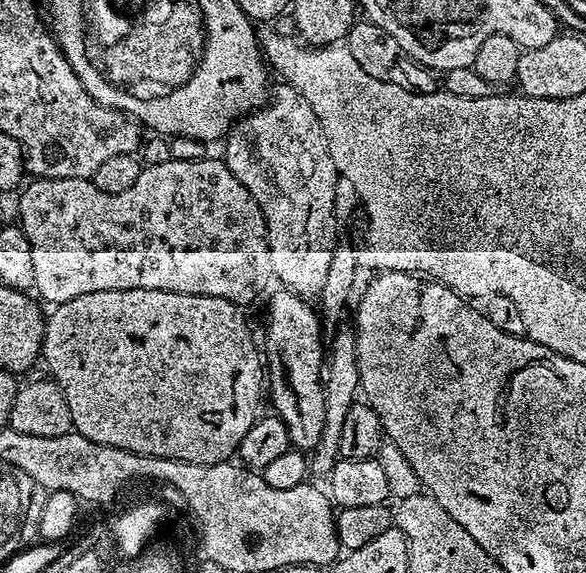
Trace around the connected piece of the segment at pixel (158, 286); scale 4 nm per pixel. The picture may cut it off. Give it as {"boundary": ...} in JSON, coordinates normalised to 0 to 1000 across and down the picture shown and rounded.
{"boundary":[[[374,277],[374,279],[278,279],[278,281],[275,281],[275,283],[273,283],[273,286],[258,286],[258,288],[256,288],[256,286],[254,286],[254,284],[253,284],[253,286],[251,286],[251,288],[249,288],[249,290],[246,290],[246,291],[244,291],[244,295],[242,295],[242,297],[241,297],[241,304],[234,304],[234,318],[227,318],[227,325],[220,325],[220,332],[213,332],[213,333],[212,333],[212,335],[210,335],[210,337],[208,337],[208,339],[179,339],[179,337],[177,337],[177,335],[174,335],[174,333],[172,333],[172,332],[166,332],[166,325],[164,325],[164,323],[162,323],[162,321],[157,321],[157,319],[155,319],[155,316],[154,316],[154,314],[140,314],[140,312],[138,312],[138,311],[90,311],[90,312],[89,312],[89,314],[75,314],[75,312],[72,312],[72,311],[60,311],[60,312],[55,312],[55,314],[53,314],[53,316],[51,316],[51,318],[53,318],[53,319],[55,319],[55,321],[53,321],[53,323],[49,323],[49,321],[51,321],[51,319],[48,319],[48,321],[46,321],[46,323],[44,323],[44,326],[41,326],[41,328],[39,328],[39,330],[38,330],[38,333],[34,333],[34,377],[32,377],[32,380],[31,380],[31,386],[29,386],[29,389],[31,389],[31,393],[32,393],[32,396],[34,396],[34,398],[38,398],[38,401],[39,401],[39,407],[41,407],[41,408],[43,408],[43,415],[49,415],[49,429],[56,429],[56,485],[58,485],[58,487],[60,487],[60,499],[58,499],[58,508],[60,508],[60,510],[61,510],[61,511],[65,511],[65,510],[68,510],[68,513],[70,513],[70,515],[73,515],[73,517],[75,517],[75,520],[77,520],[77,522],[80,522],[80,524],[82,524],[82,527],[84,527],[84,529],[82,529],[82,532],[87,532],[87,534],[92,534],[92,532],[97,532],[97,531],[109,531],[109,529],[111,529],[111,527],[118,527],[118,525],[119,525],[119,524],[123,524],[123,522],[125,522],[125,520],[138,520],[138,513],[166,513],[166,506],[282,506],[282,508],[283,508],[283,510],[300,510],[300,511],[302,511],[302,513],[336,513],[336,515],[338,515],[338,517],[362,517],[362,518],[363,518],[363,520],[384,520],[384,522],[386,522],[386,524],[389,524],[389,525],[391,525],[391,527],[398,527],[398,529],[399,529],[399,531],[406,531],[406,532],[410,532],[410,534],[423,534],[423,532],[422,532],[422,531],[428,531],[428,529],[432,529],[432,527],[433,527],[433,524],[435,524],[435,522],[439,522],[439,520],[440,520],[440,517],[442,517],[442,515],[445,515],[445,513],[447,513],[447,510],[449,510],[449,508],[452,508],[452,506],[454,506],[454,503],[456,503],[456,501],[459,501],[459,499],[461,499],[461,496],[466,496],[466,490],[468,490],[468,489],[469,489],[469,473],[468,473],[468,471],[466,471],[466,455],[464,455],[464,454],[462,454],[462,452],[461,452],[461,450],[459,450],[459,415],[457,415],[457,414],[456,414],[456,396],[454,396],[454,394],[452,394],[452,380],[451,380],[451,379],[449,379],[449,375],[447,375],[447,373],[445,373],[445,360],[439,360],[439,353],[437,353],[437,351],[435,351],[435,347],[433,347],[433,346],[432,346],[432,339],[425,339],[425,332],[418,332],[418,325],[411,325],[411,318],[404,318],[404,311],[403,311],[403,309],[401,309],[401,307],[399,307],[399,305],[398,305],[398,304],[396,304],[396,302],[394,302],[394,298],[392,298],[392,297],[391,297],[391,290],[389,290],[389,288],[387,288],[387,284],[386,284],[386,283],[382,283],[382,281],[381,281],[381,279],[379,279],[379,277]]]}

